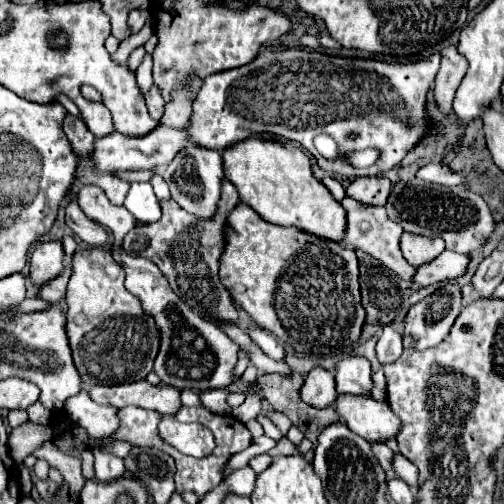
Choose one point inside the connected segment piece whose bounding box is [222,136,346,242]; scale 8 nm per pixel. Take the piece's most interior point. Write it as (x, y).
(278, 184)

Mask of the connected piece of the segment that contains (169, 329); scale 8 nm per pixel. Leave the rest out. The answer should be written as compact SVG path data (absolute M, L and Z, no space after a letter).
M122 246L112 248L112 256L124 266L126 288L142 300L144 312L154 316L162 332L160 352L154 362L154 372L162 384L194 392L228 386L232 382L232 370L236 364L236 342L230 340L216 324L202 320L192 308L188 308L188 304L184 304L184 300L172 292L164 274L156 268L156 264L152 264L152 260L132 256L124 252Z

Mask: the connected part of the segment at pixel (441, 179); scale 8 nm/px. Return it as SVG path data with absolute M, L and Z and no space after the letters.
M442 164L422 166L422 168L416 172L416 176L422 180L426 180L426 182L444 184L444 186L460 186L460 184L464 182L458 174L454 174L448 166Z

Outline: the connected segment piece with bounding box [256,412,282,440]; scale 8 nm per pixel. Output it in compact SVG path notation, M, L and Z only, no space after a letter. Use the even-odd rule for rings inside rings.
M262 412L256 416L256 420L262 424L262 428L264 428L264 434L266 436L270 436L270 438L274 438L274 440L280 440L282 438L282 434L280 434L280 430L274 426L274 422L268 418L268 416L264 416Z

